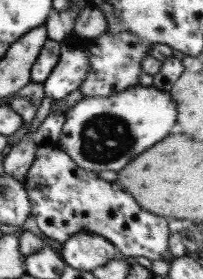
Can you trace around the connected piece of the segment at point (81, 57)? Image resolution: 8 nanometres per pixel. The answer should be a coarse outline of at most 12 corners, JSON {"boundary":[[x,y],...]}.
{"boundary":[[71,33],[42,82],[51,100],[79,88],[88,64],[83,46]]}

